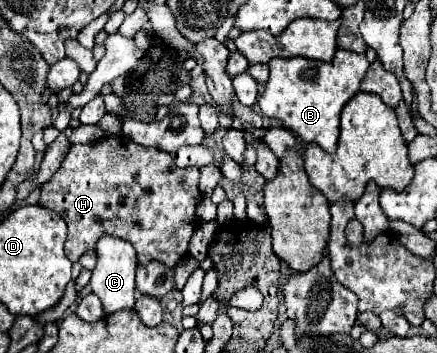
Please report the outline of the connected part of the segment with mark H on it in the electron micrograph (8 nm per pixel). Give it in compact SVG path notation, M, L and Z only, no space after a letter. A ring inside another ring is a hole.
M105 137L93 145L71 145L57 173L41 185L39 205L53 209L65 219L69 227L65 253L71 261L77 261L85 251L95 251L99 237L111 235L129 241L135 247L139 265L161 261L167 267L175 267L177 261L187 257L189 239L197 227L195 209L199 201L199 167L179 169L165 151L155 147L141 147L131 139Z

